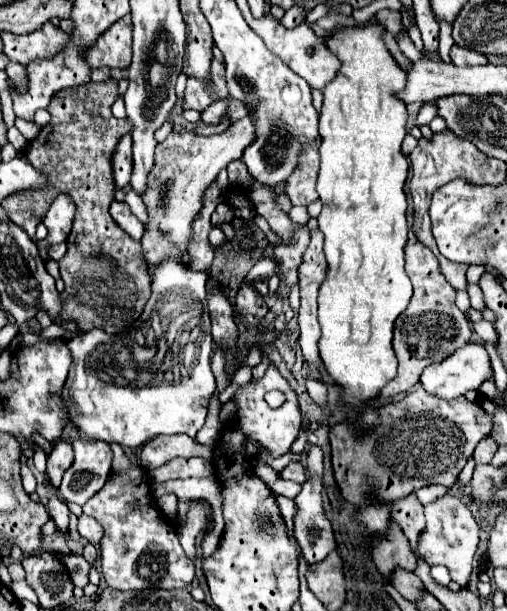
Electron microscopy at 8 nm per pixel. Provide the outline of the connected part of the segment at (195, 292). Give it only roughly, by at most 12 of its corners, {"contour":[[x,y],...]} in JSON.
{"contour":[[154,270],[130,330],[68,340],[84,436],[196,434],[216,390],[206,272]]}

